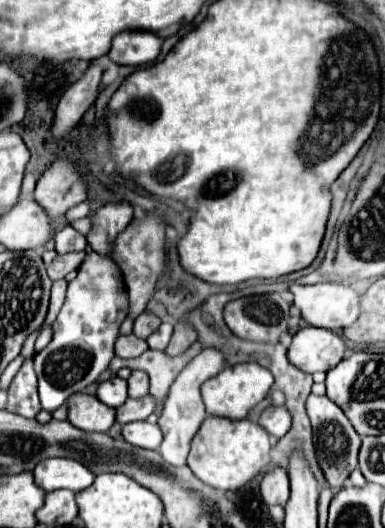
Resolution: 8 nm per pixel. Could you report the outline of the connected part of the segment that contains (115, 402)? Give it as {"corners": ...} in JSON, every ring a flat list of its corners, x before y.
{"corners":[[114,375,112,379,98,383,98,393,96,393,96,397,98,397,102,403,106,403,108,407,116,409,116,407,120,407,120,405,128,399,126,387,128,387,126,381,120,379,118,375]]}

